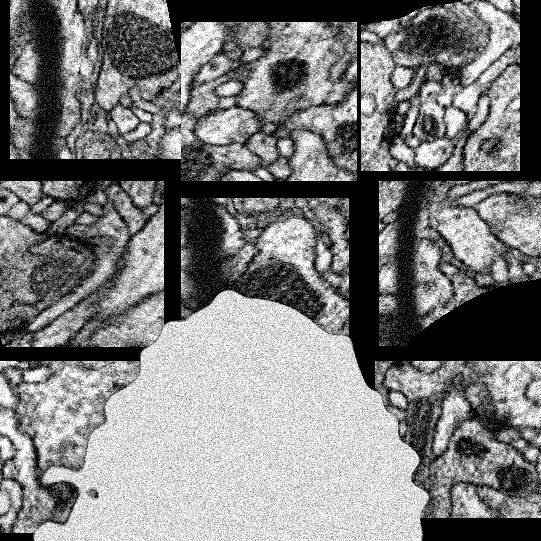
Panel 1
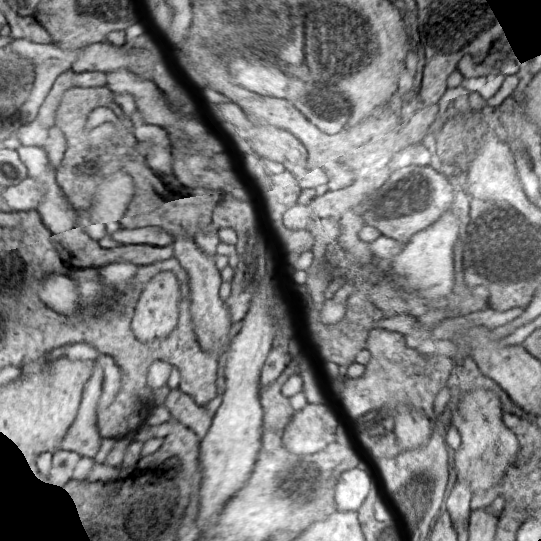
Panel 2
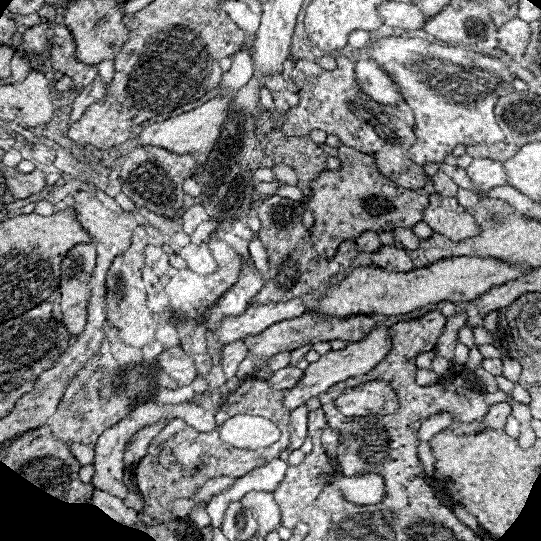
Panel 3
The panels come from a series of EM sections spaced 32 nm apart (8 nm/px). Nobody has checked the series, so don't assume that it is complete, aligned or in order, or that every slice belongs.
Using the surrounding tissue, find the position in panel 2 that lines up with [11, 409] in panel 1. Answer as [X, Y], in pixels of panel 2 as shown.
[122, 67]

